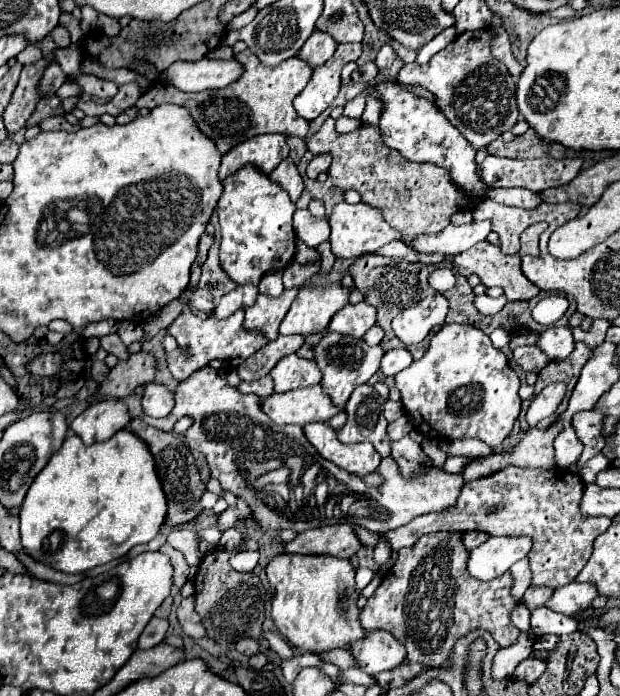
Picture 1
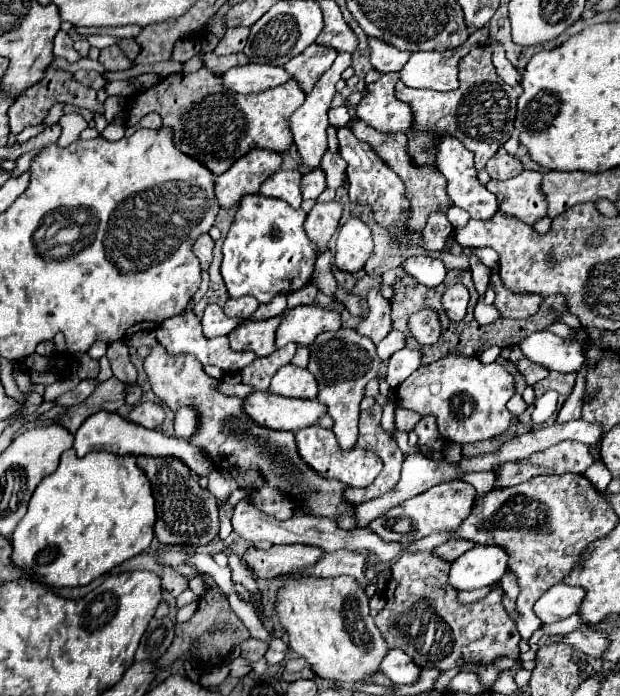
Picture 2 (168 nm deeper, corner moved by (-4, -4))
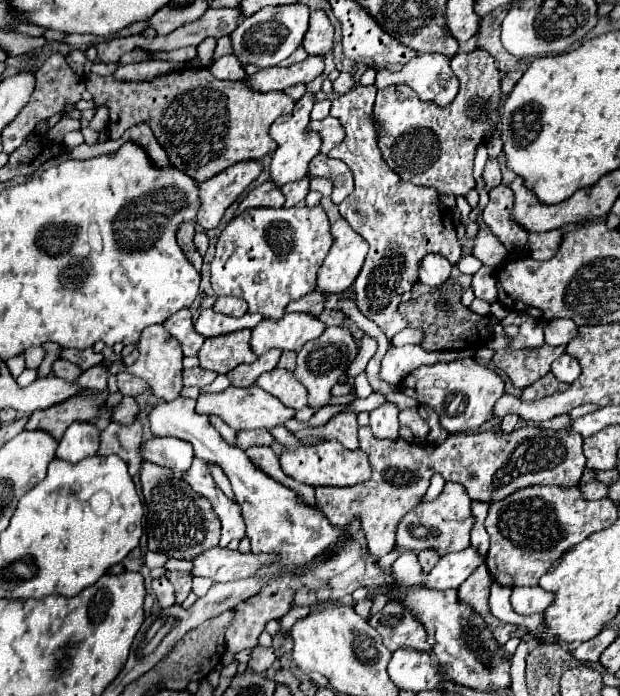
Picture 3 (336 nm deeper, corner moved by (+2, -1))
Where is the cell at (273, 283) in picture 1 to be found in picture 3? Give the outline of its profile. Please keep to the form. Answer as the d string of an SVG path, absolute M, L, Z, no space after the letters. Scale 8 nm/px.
M208 308L208 310L202 310L202 314L198 316L194 326L204 338L210 338L210 336L228 334L228 332L234 332L240 328L254 328L260 320L262 320L262 314L248 312L240 318L234 318L234 316L224 316L220 312L214 312L212 308Z

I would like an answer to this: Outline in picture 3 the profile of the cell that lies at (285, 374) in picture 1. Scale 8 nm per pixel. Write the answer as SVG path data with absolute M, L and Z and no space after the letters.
M274 368L272 372L262 374L256 384L266 390L268 394L280 398L286 406L300 410L306 406L306 388L294 378L294 374L290 370L282 370L282 368Z

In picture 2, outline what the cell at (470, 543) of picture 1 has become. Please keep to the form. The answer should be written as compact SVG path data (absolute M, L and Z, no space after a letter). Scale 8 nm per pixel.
M450 539L450 541L446 541L446 543L438 545L438 547L434 547L434 549L432 549L432 553L434 553L436 557L442 557L442 561L452 563L458 555L466 553L466 551L468 551L468 549L472 549L472 547L474 547L474 543L472 543L472 541L464 541L464 539Z

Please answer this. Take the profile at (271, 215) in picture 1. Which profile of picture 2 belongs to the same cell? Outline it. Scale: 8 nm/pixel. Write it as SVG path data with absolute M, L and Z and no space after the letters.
M260 195L244 197L222 247L222 277L228 295L252 295L260 303L270 303L276 295L288 295L314 283L318 247L308 239L304 221L306 213L284 205L284 201Z

